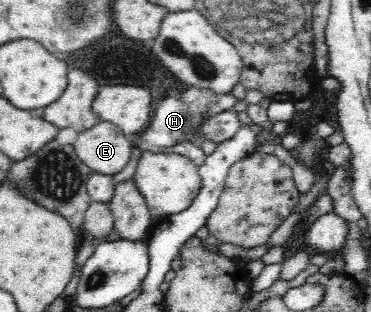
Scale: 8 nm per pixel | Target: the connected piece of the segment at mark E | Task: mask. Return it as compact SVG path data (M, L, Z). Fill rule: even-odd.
M105 121L80 133L73 148L92 172L105 176L121 172L133 156L128 138L116 126Z

